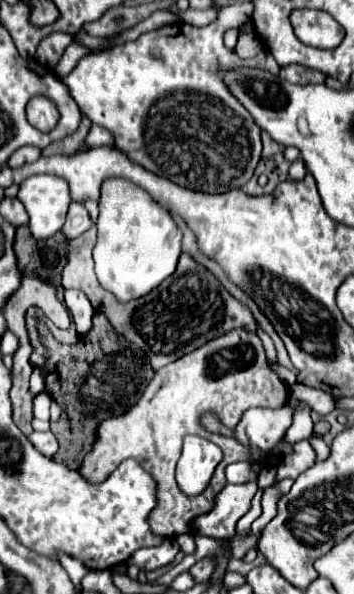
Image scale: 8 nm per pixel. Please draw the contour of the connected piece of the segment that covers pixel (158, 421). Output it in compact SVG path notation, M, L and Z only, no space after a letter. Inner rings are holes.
M235 329L223 337L215 337L215 341L207 341L207 345L163 367L157 377L163 379L163 385L157 391L145 391L139 403L125 415L109 417L99 425L97 441L93 451L83 461L81 475L91 483L101 483L119 467L121 461L137 459L159 483L159 507L149 515L149 525L155 535L169 539L183 533L193 533L195 519L213 509L219 489L223 489L227 483L225 465L249 459L248 448L235 441L235 437L207 433L199 425L201 413L215 411L217 417L233 429L249 407L283 407L289 397L289 389L271 369L261 339L249 329ZM187 433L211 439L223 449L223 461L217 467L211 485L199 497L185 497L175 481L175 465L181 457L181 445Z

